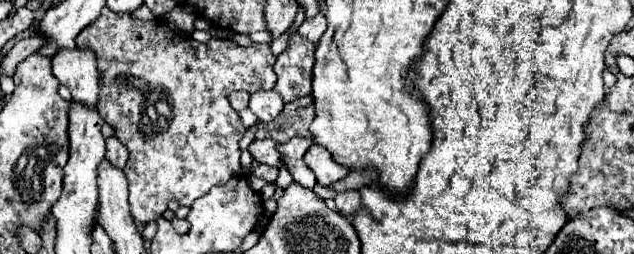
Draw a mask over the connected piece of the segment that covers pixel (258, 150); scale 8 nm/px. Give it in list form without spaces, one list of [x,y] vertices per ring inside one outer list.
[[[256,139],[250,143],[248,149],[250,149],[254,161],[266,163],[272,167],[280,167],[280,153],[276,151],[276,143],[272,139],[262,139],[262,141]]]

